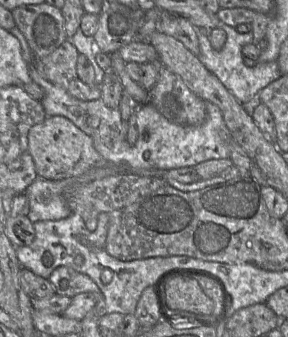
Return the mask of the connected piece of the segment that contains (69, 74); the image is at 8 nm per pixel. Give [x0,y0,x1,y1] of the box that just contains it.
[34,40,101,101]

